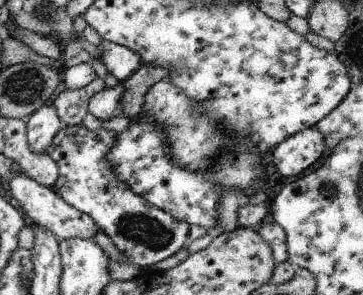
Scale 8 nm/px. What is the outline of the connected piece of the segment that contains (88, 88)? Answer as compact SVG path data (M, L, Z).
M95 77L81 89L60 89L50 103L63 126L80 125L88 111L88 99L102 89L103 79Z

